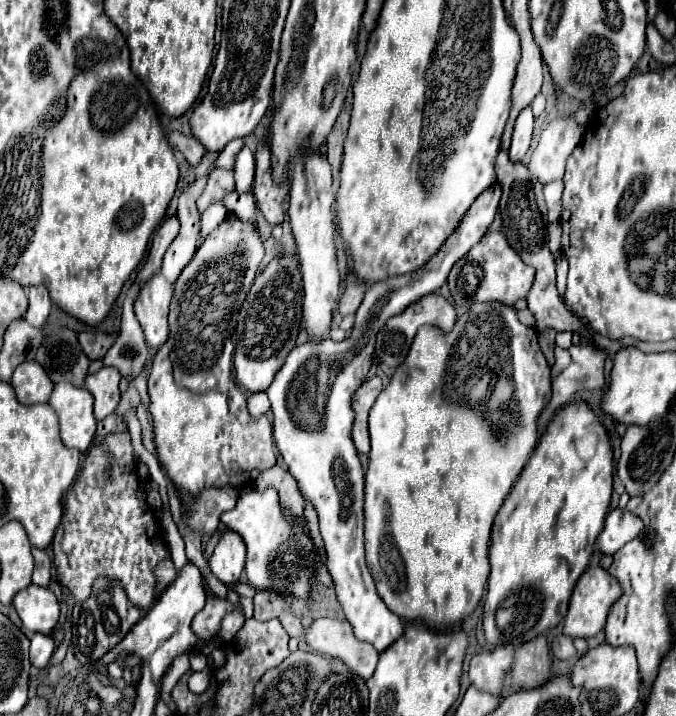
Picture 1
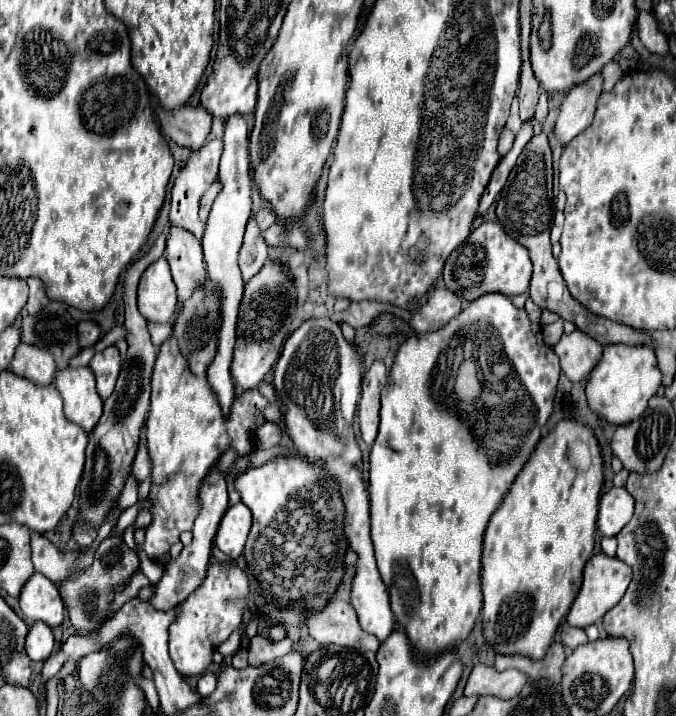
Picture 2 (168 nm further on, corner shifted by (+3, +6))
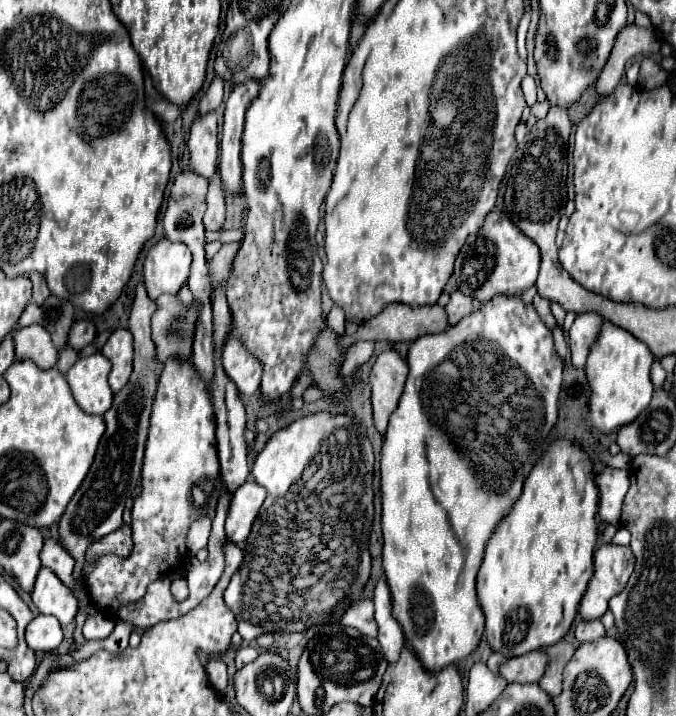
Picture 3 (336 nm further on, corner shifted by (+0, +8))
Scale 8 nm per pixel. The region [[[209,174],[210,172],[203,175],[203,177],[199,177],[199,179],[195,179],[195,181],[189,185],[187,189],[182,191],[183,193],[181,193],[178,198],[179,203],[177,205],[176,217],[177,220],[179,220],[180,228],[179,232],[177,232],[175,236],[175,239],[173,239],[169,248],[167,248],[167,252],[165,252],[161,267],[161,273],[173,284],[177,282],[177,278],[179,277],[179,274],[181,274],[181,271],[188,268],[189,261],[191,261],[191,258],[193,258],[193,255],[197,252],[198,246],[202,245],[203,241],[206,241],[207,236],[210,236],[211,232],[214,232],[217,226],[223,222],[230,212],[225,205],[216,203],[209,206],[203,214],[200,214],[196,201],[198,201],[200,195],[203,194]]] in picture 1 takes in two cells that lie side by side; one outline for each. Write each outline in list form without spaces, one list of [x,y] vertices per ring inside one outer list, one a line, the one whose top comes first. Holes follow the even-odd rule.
[[[210,172],[195,179],[195,181],[184,189],[179,195],[176,217],[179,220],[180,228],[175,239],[163,259],[161,273],[171,283],[176,283],[181,271],[188,268],[189,261],[198,249],[198,240],[200,237],[200,224],[202,223],[202,214],[197,208],[196,201],[203,194],[205,184],[208,181]]]
[[[221,203],[212,204],[202,214],[202,223],[200,224],[200,237],[198,246],[206,241],[207,236],[217,228],[218,225],[228,216],[230,211]]]

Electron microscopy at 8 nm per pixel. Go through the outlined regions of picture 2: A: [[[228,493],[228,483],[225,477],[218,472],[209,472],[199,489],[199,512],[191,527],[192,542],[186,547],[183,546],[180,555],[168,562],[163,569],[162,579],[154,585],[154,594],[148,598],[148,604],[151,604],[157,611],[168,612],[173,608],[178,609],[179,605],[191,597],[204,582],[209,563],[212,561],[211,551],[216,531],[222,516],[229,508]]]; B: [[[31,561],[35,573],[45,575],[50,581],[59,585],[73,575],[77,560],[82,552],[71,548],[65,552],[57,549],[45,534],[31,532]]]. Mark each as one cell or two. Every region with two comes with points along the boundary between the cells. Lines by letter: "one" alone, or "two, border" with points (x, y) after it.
A: one
B: one

